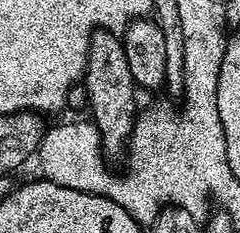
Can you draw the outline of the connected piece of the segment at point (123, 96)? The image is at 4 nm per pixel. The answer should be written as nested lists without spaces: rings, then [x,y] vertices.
[[[100,29],[92,35],[81,83],[87,86],[87,103],[91,106],[89,119],[99,131],[104,156],[111,161],[122,160],[127,153],[127,140],[135,128],[137,88],[133,73],[129,73],[129,61],[125,61],[123,39],[116,32]]]

